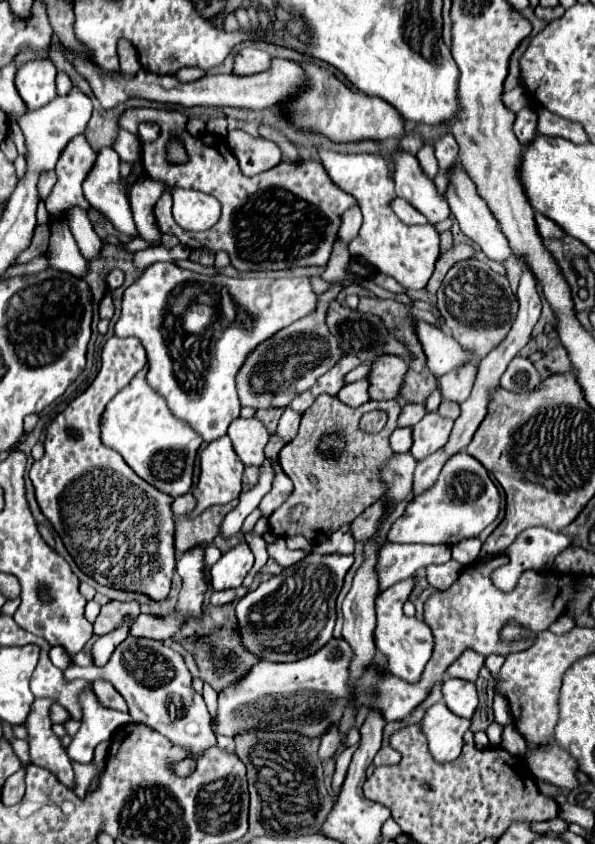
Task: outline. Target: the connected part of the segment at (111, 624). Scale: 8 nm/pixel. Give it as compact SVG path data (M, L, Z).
M109 601L107 605L103 605L99 617L93 623L95 633L105 635L113 631L121 623L123 615L131 615L131 619L135 619L139 615L139 603L137 601Z

